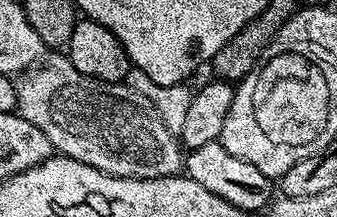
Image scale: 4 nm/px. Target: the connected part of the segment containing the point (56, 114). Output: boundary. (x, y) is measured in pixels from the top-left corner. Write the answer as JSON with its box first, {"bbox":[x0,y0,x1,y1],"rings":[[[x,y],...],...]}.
{"bbox":[16,61,185,179],"rings":[[[67,61],[43,67],[25,74],[16,83],[16,111],[26,121],[30,121],[30,125],[42,129],[59,154],[74,161],[82,161],[107,175],[127,179],[157,179],[179,175],[184,171],[185,152],[182,144],[166,127],[149,97],[124,83],[103,83],[97,79],[88,79]]]}

